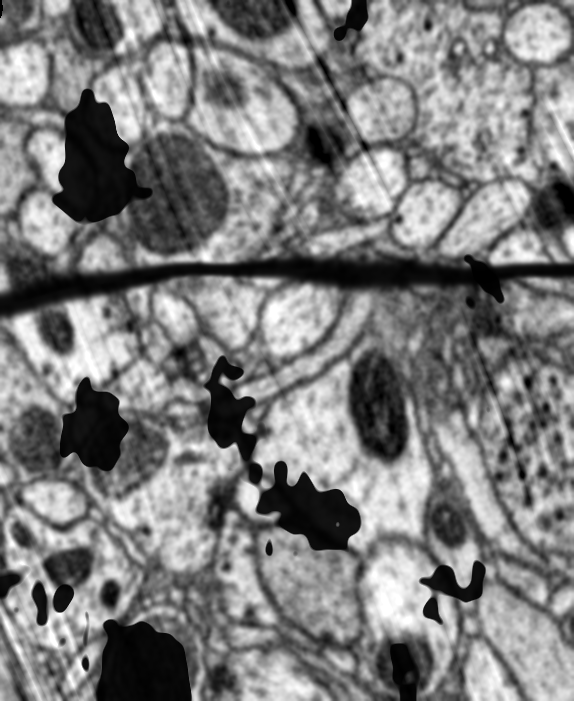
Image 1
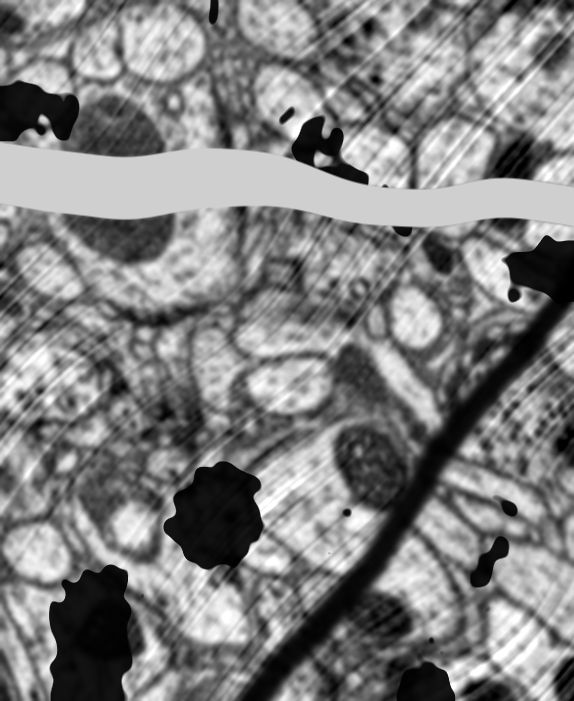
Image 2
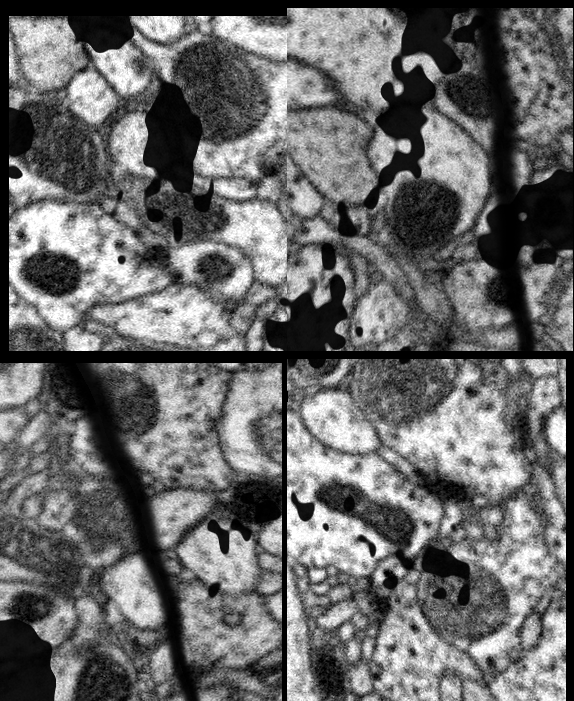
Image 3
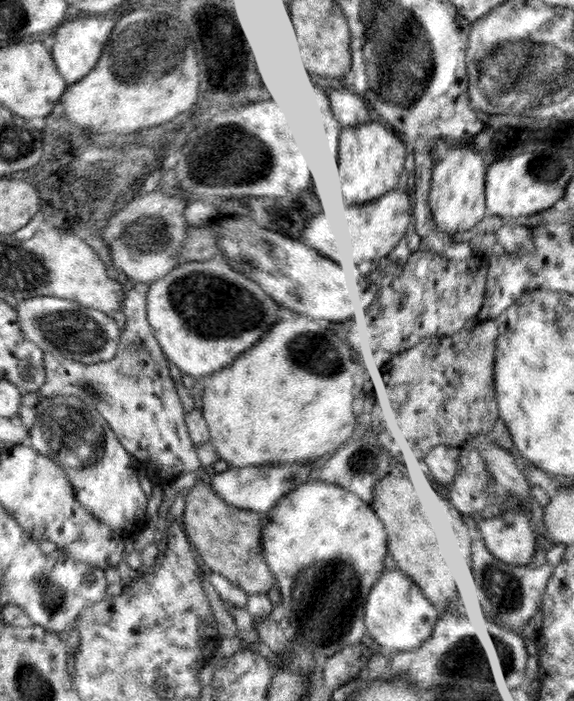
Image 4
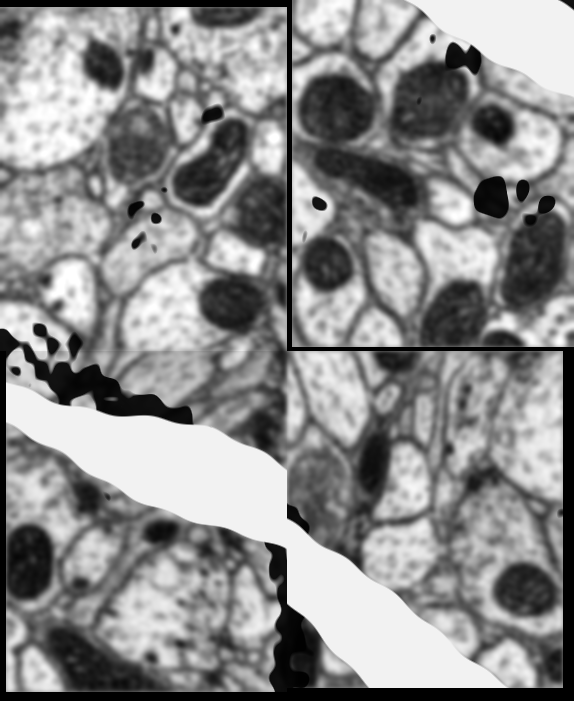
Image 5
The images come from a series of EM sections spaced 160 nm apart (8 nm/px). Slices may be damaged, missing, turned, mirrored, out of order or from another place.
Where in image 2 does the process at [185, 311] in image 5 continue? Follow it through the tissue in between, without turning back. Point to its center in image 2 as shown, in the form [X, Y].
[393, 586]

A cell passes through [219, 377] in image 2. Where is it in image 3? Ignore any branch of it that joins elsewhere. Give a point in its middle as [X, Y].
[254, 225]

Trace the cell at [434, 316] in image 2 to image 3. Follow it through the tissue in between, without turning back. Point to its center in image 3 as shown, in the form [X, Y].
[148, 593]

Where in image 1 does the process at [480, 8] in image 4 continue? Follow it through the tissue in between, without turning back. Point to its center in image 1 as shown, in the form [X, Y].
[535, 33]

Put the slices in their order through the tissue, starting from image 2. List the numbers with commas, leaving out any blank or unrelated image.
2, 1, 3, 4, 5

